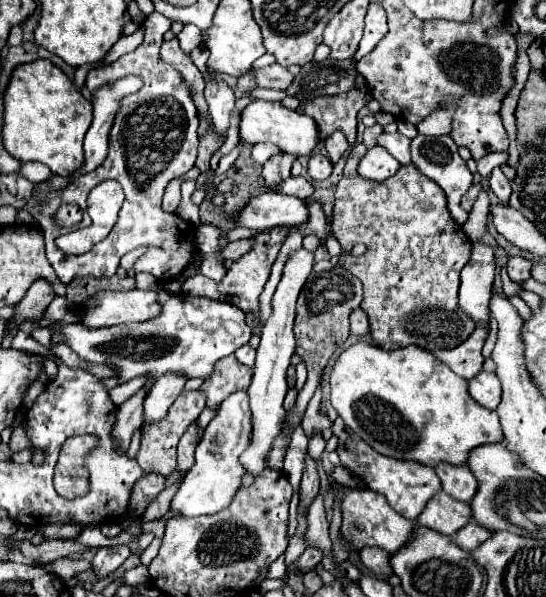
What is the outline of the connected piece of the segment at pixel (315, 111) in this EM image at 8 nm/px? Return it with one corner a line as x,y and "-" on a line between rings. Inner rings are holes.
367,88
351,90
335,96
321,96
315,100
301,102
297,112
311,116
317,122
319,138
325,140
335,130
341,130
349,144
355,144
357,136
357,114
367,106
371,94

